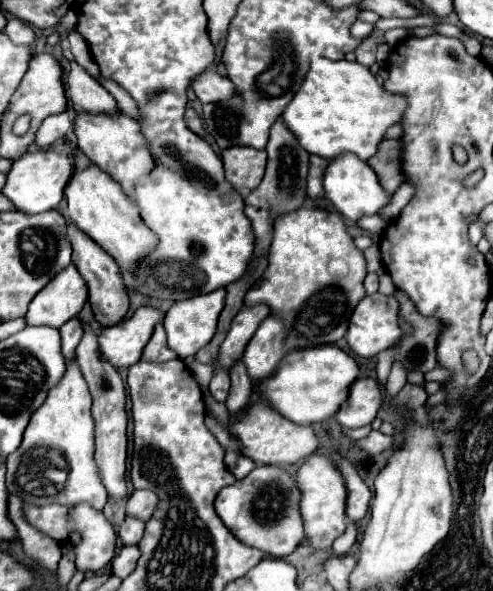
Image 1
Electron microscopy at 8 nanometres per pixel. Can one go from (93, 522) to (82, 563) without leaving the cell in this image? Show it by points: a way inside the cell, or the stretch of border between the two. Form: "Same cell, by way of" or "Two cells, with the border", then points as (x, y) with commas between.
Same cell, by way of (91, 541)

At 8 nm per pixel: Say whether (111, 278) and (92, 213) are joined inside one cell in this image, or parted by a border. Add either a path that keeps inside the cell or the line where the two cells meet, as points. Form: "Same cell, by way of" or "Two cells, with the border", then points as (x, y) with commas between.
Two cells, with the border (76, 226), (103, 248), (109, 256), (112, 256), (113, 260), (119, 265), (119, 268), (121, 268), (122, 273), (126, 275)

